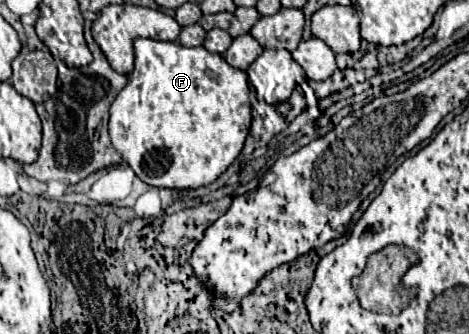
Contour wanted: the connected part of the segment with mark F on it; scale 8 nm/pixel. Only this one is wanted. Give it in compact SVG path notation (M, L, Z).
M137 38L133 44L135 70L109 110L109 134L115 150L149 186L183 190L211 184L239 156L251 128L247 74L229 66L221 54L211 54L203 46L187 48L179 42L151 38Z

